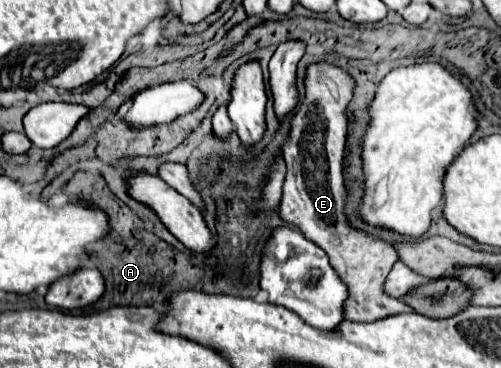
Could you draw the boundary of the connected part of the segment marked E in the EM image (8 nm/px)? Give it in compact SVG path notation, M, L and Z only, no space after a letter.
M321 61L307 65L303 83L305 93L289 119L289 135L283 141L287 177L283 183L279 217L329 255L331 267L335 267L335 273L343 279L349 291L349 299L343 303L345 319L371 323L389 315L411 311L411 307L387 295L383 289L393 263L399 259L395 249L387 241L355 229L345 217L347 193L341 175L347 129L345 109L353 99L355 81L345 69Z

